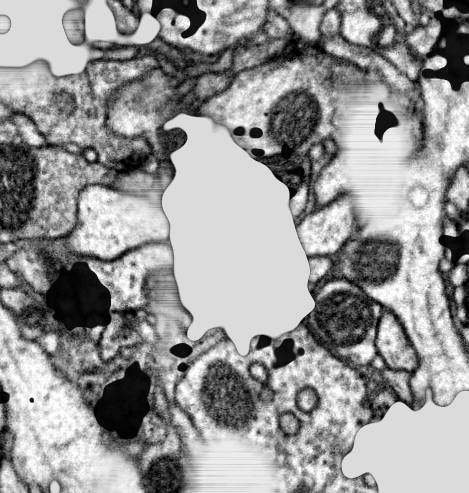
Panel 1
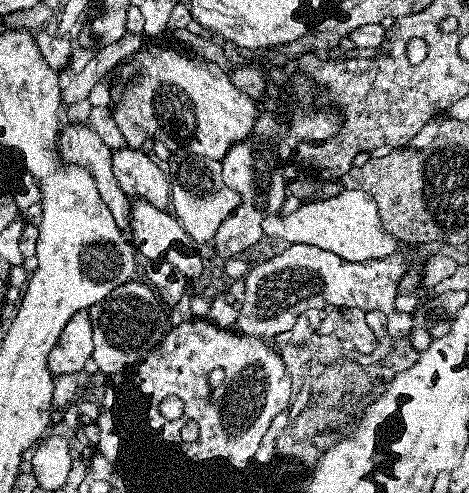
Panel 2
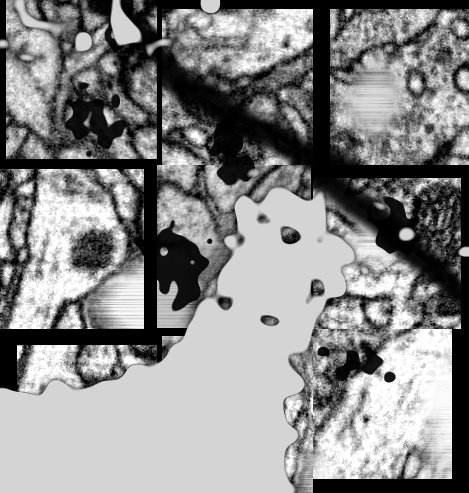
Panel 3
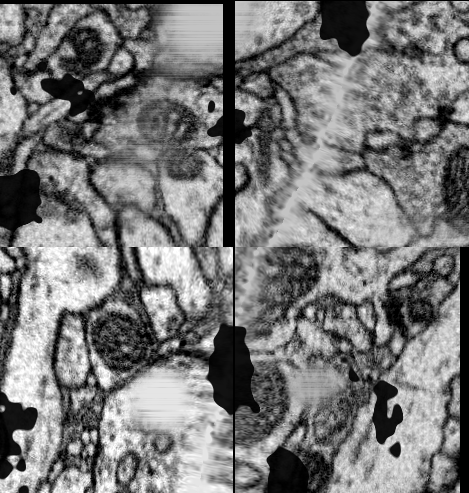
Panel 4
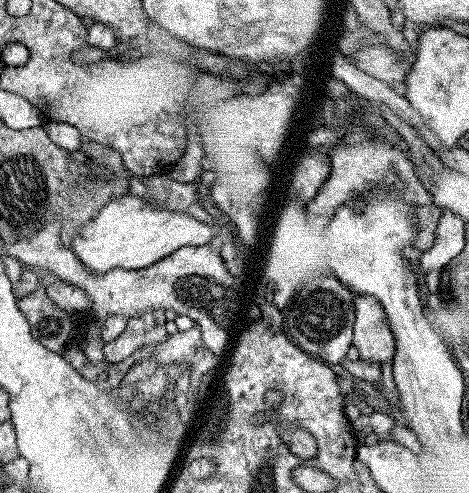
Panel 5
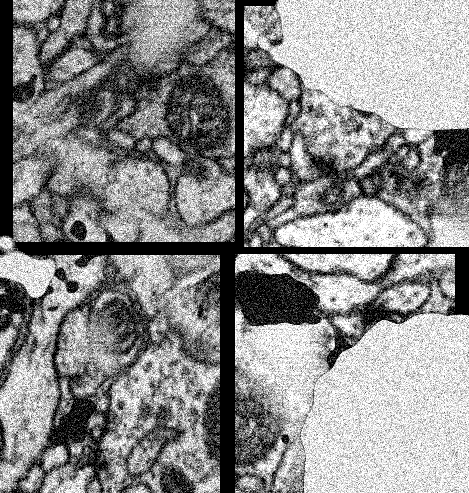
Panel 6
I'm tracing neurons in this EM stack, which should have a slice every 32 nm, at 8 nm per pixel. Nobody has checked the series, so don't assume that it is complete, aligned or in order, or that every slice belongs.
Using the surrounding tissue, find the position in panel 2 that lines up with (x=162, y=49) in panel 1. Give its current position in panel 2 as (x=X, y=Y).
(x=297, y=48)

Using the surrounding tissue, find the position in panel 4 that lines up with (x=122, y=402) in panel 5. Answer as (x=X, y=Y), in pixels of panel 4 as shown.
(x=358, y=394)

